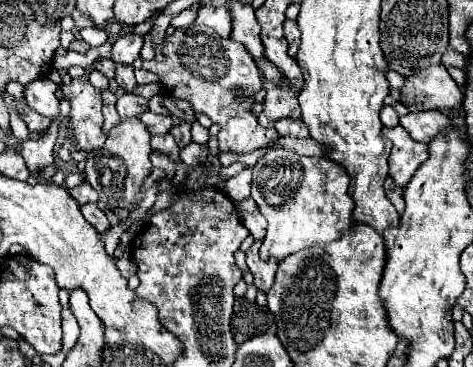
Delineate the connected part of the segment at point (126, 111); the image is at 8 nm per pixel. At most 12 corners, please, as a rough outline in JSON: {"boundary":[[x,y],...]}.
{"boundary":[[126,92],[116,110],[122,120],[148,110],[148,100]]}

